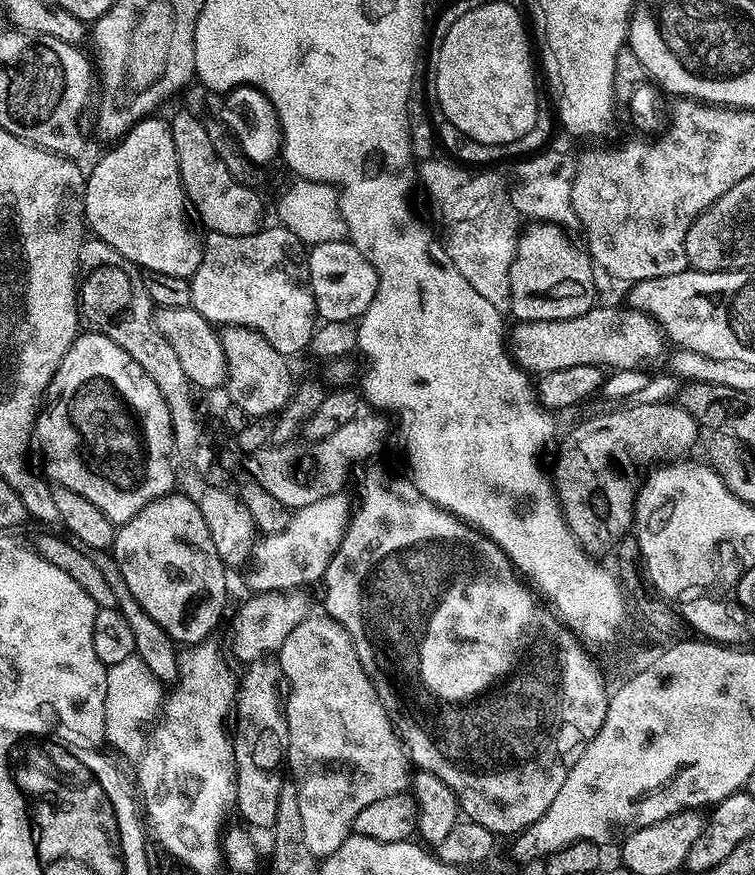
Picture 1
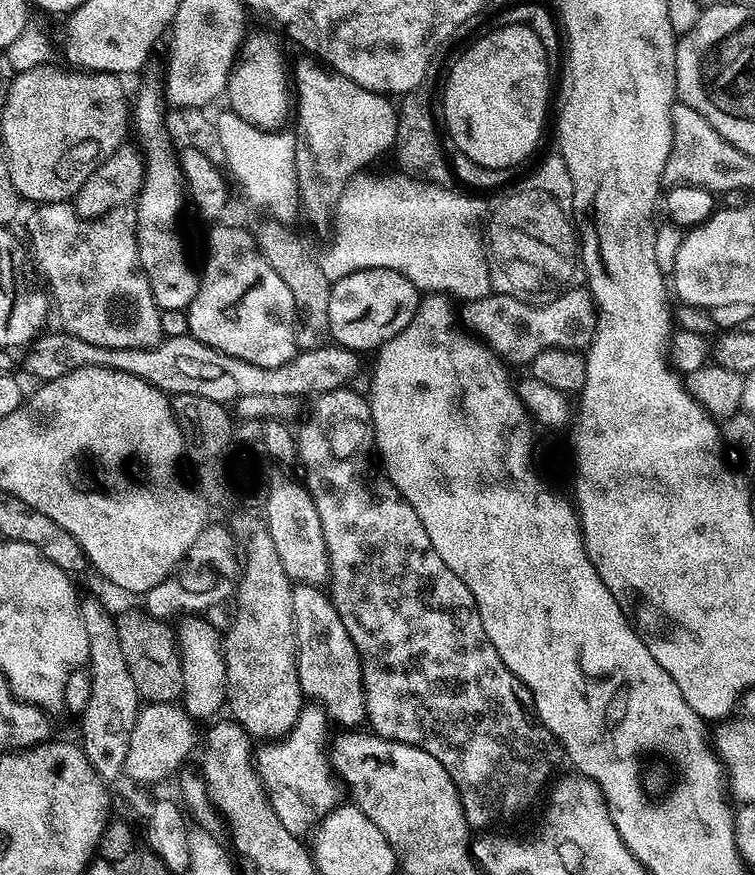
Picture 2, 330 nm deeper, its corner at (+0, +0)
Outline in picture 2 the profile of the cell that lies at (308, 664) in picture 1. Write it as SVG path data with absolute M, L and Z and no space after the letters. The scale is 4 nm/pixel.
M305 706L301 708L298 722L287 736L275 742L261 743L260 748L257 747L254 752L256 772L264 784L264 791L268 794L274 814L278 814L286 830L299 837L305 835L308 824L310 828L310 825L327 816L338 804L337 781L326 761L328 724L330 725L330 720L323 708Z

